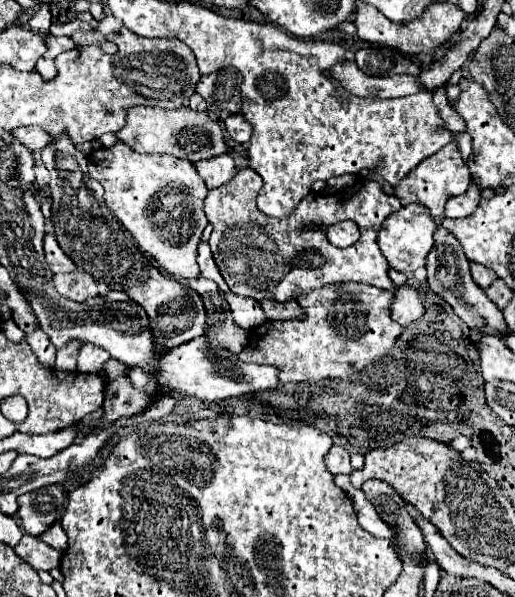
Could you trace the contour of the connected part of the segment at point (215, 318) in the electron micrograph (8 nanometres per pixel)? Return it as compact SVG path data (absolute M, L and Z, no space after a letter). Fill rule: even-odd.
M203 276L189 280L189 286L193 290L197 290L205 302L207 324L209 324L205 336L209 338L211 346L215 346L215 348L223 346L223 348L229 348L231 352L239 354L247 346L247 332L243 332L233 322L225 294L217 288L217 284L213 280L207 280Z

